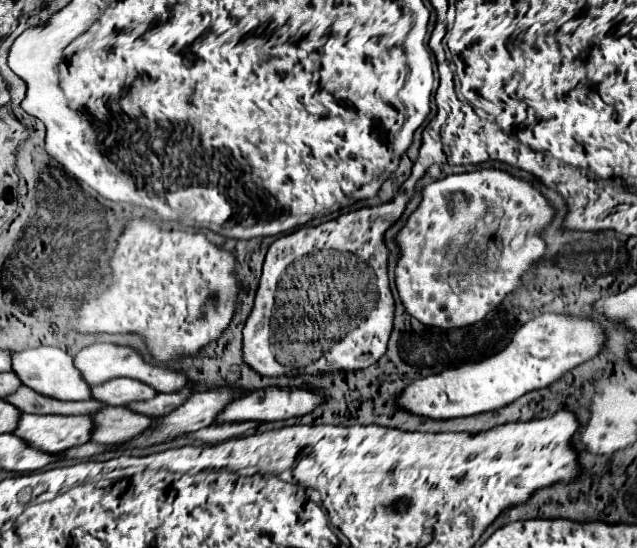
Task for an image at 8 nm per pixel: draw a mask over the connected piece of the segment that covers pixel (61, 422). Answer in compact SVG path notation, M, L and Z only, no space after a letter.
M24 414L22 424L18 428L18 436L30 438L30 444L38 444L38 448L46 452L64 452L76 446L82 446L92 440L94 418L92 416L62 416L62 414Z

